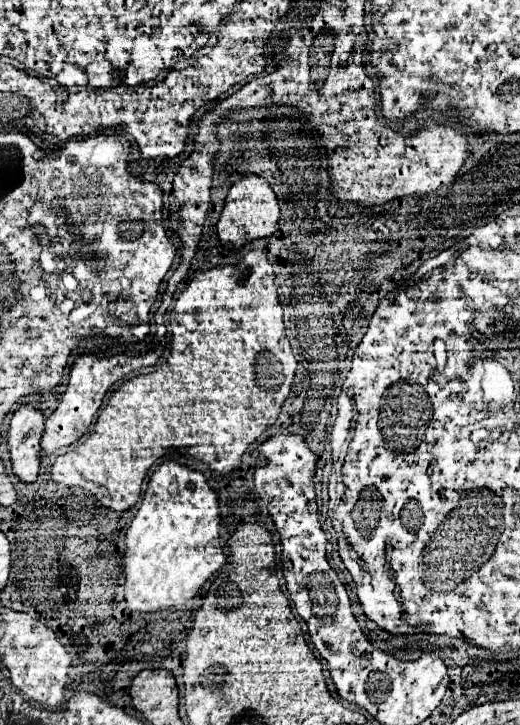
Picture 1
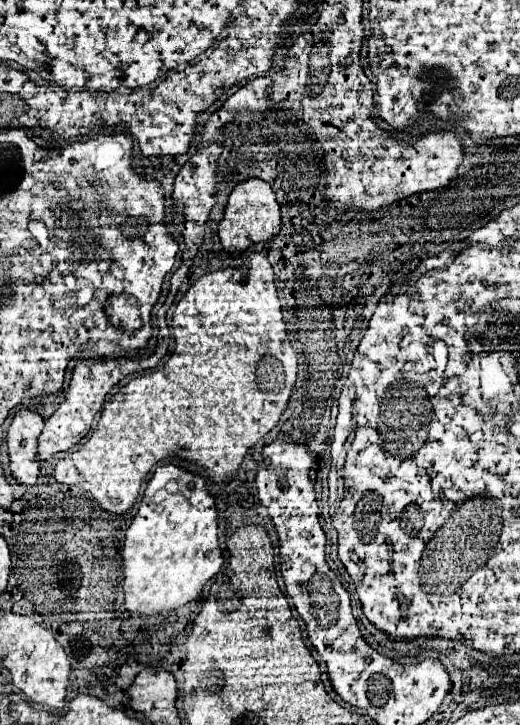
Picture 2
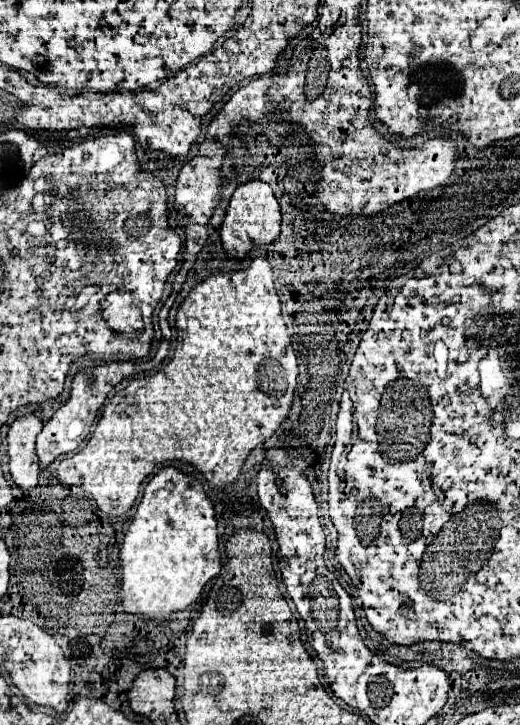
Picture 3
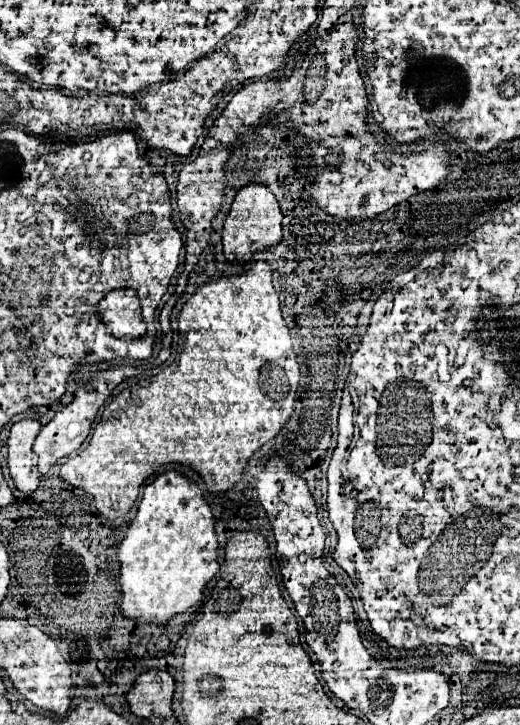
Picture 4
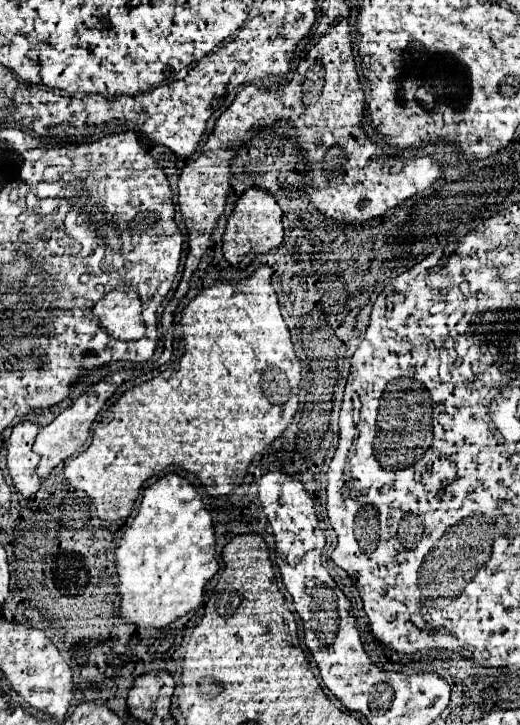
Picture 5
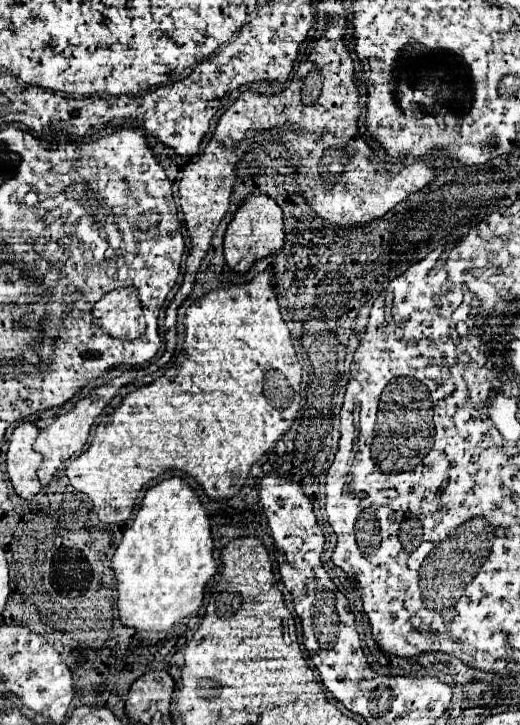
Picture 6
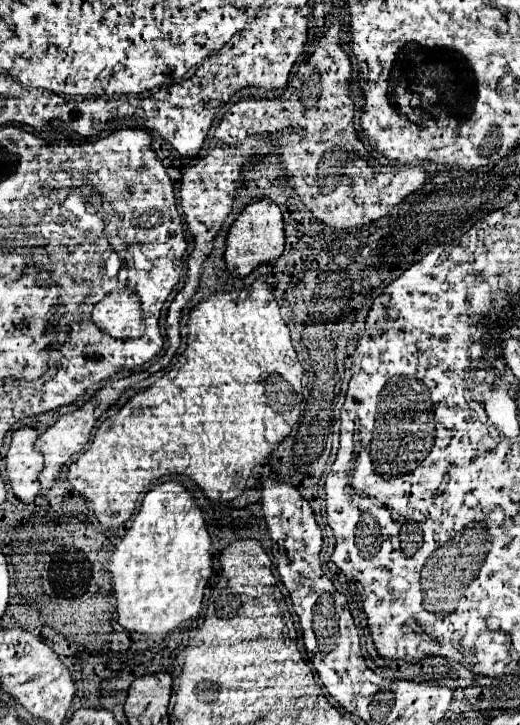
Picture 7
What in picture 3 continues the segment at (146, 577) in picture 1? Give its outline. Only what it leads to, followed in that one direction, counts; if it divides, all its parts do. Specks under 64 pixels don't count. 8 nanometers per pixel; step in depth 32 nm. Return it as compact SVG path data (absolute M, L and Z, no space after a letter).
M172 466L158 470L156 476L144 488L142 502L124 536L120 560L122 560L122 608L126 614L138 614L146 620L166 620L168 614L186 610L192 604L196 604L200 600L206 582L220 572L214 508L202 484Z

